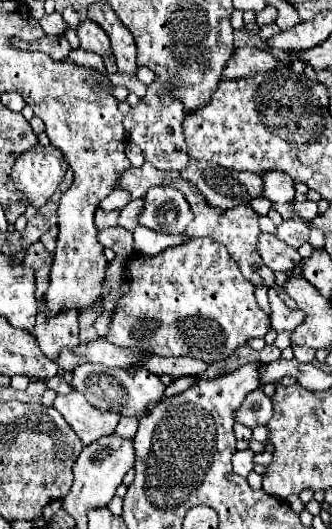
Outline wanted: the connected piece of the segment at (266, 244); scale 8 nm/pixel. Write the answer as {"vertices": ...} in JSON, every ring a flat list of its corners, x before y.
{"vertices":[[267,232,259,234,257,252,261,254,263,264,267,264,271,270,287,272,297,268,301,262,301,256,295,248,291,248,289,244,283,244,281,240,277,240,275,234,267,234]]}

